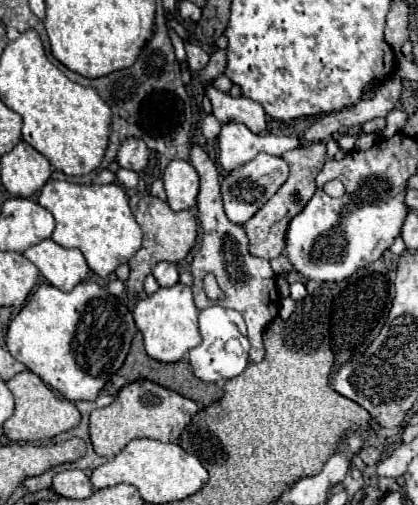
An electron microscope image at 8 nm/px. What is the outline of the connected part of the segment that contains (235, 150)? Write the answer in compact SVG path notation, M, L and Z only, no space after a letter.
M234 121L222 125L222 131L218 135L218 145L220 145L218 159L226 171L232 171L234 167L248 163L262 151L280 157L288 149L306 147L300 137L256 135L246 125L234 123Z

